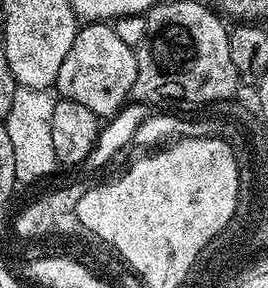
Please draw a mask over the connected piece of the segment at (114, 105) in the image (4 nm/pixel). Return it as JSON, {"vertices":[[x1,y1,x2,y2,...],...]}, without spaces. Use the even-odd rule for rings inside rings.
{"vertices":[[87,22,76,31,73,46,69,46,69,54,65,54,65,62,61,62,61,70,57,70,55,88,60,97,81,103,98,118,110,118,128,103,138,73,136,49,125,46,125,42,117,38,114,27,110,23]]}

